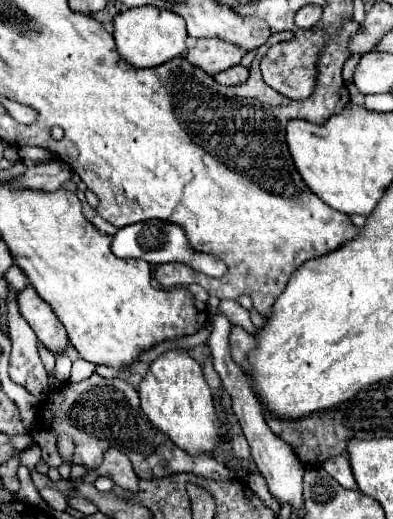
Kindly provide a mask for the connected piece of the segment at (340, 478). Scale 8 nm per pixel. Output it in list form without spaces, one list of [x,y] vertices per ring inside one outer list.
[[[346,455],[332,457],[332,459],[324,461],[322,467],[324,467],[326,473],[330,473],[342,487],[346,487],[346,489],[356,489],[356,481],[354,481],[354,477],[350,475],[350,463],[348,463],[348,457],[346,457]]]

